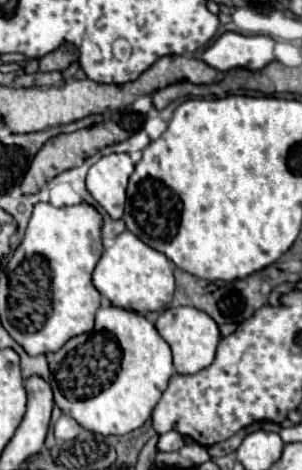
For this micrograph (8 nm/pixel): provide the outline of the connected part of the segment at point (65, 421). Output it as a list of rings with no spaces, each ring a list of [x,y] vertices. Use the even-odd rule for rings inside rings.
[[[62,415],[58,423],[54,425],[54,437],[56,439],[76,439],[76,435],[82,431],[82,427],[68,415]]]

